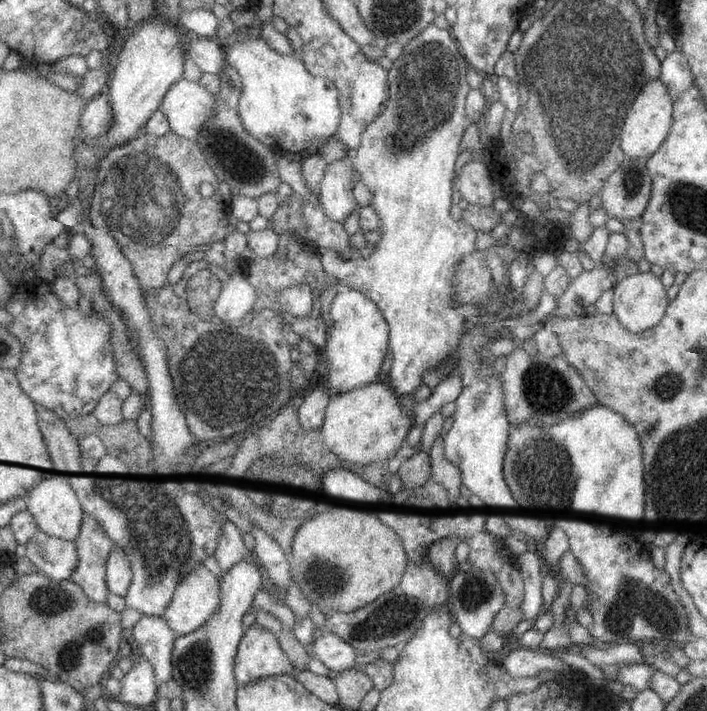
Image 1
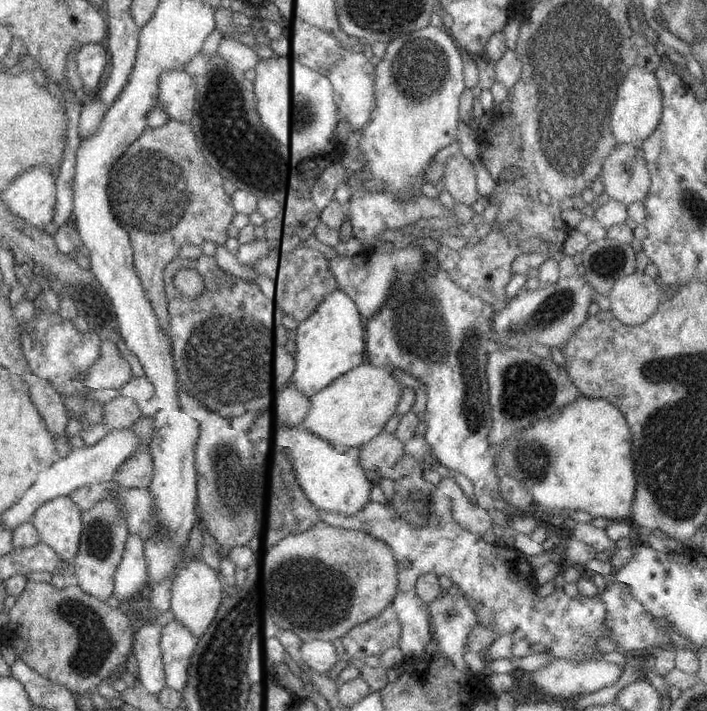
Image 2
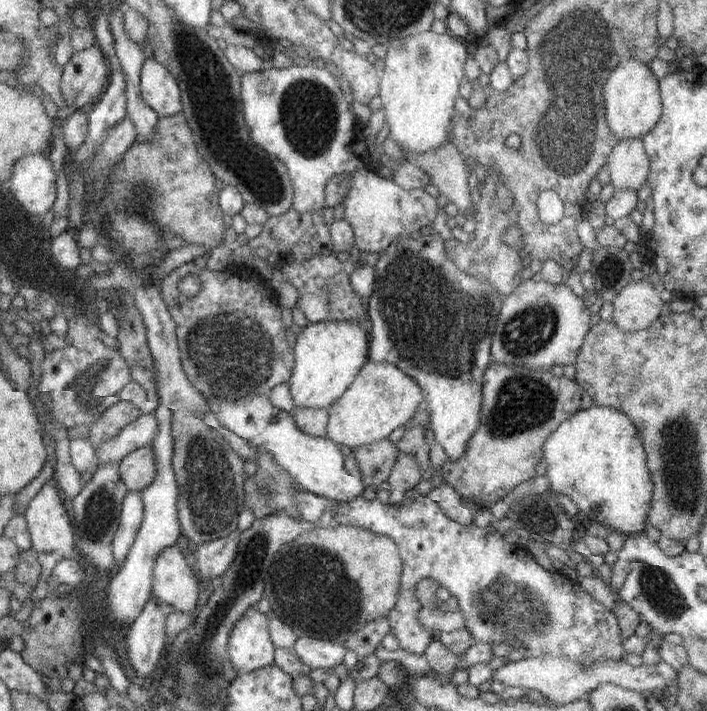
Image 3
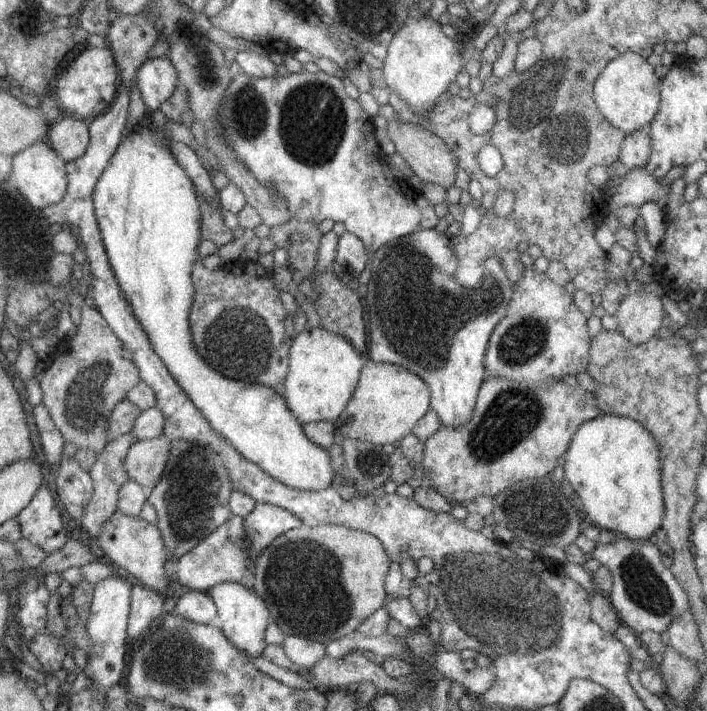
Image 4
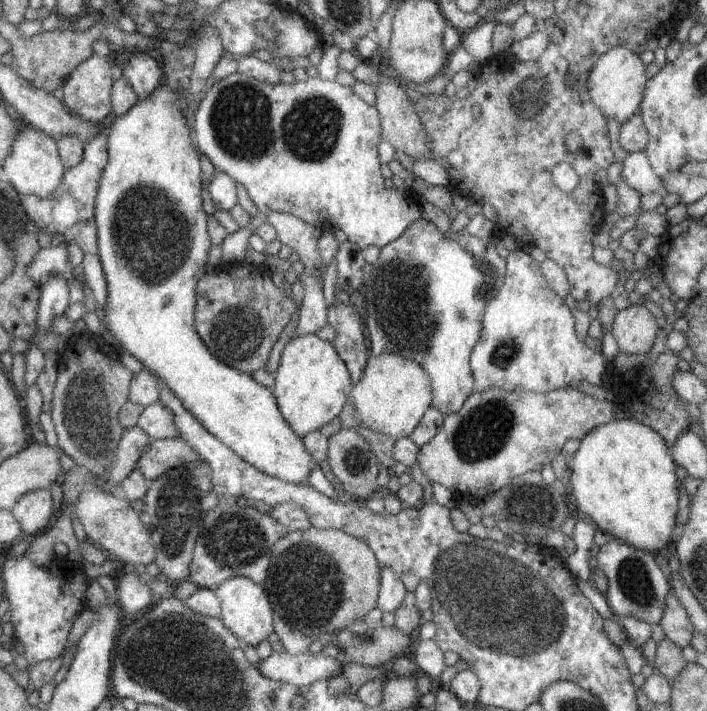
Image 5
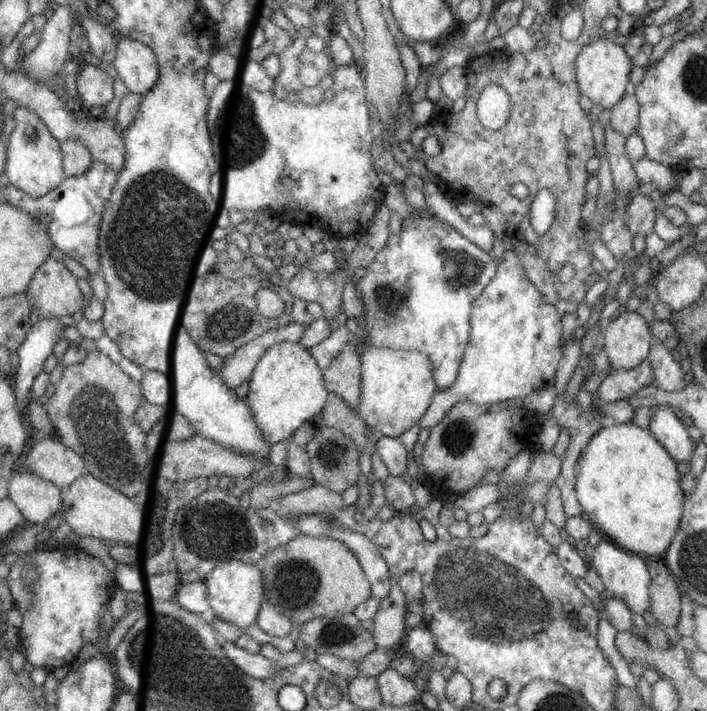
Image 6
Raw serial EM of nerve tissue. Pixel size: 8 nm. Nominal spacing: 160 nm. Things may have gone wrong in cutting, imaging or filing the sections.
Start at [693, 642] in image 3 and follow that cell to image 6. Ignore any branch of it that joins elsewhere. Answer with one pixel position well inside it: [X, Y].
[665, 596]

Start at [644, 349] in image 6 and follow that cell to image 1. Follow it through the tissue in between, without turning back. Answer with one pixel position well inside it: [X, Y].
[639, 301]

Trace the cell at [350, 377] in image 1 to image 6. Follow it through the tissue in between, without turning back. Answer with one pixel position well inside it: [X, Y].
[286, 389]

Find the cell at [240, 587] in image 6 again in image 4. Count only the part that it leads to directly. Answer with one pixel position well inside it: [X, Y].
[243, 619]

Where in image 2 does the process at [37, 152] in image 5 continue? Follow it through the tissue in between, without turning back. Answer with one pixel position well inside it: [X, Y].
[30, 199]

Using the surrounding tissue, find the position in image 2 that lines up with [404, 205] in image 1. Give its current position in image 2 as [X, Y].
[397, 198]

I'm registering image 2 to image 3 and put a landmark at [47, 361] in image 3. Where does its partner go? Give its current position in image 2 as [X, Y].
[51, 360]

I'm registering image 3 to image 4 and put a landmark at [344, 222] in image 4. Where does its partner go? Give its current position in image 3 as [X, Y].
[338, 221]

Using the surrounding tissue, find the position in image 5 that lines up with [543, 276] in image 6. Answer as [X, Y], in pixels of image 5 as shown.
[545, 276]

